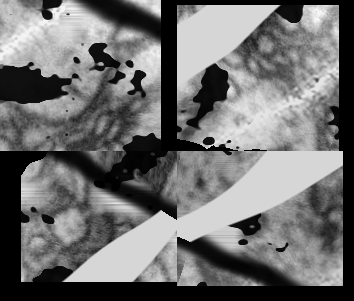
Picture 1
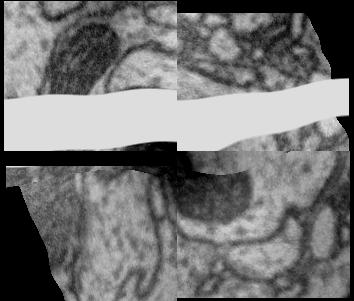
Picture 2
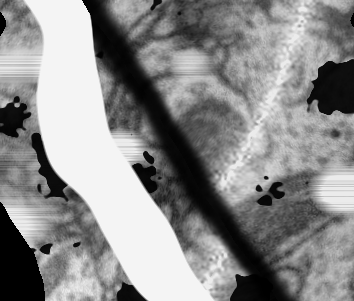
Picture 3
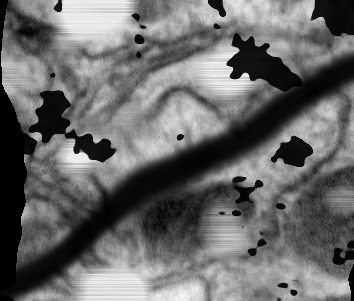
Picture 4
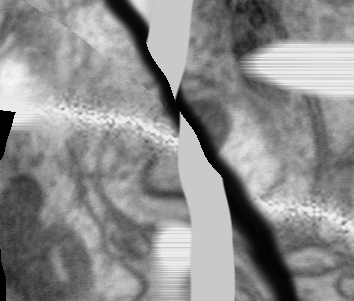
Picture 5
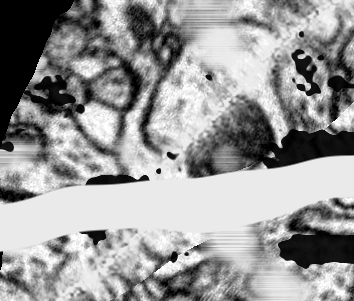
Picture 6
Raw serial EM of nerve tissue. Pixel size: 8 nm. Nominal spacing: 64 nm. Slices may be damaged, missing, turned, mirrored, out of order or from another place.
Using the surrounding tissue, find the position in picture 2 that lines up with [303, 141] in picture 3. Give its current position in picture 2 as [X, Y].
[121, 221]

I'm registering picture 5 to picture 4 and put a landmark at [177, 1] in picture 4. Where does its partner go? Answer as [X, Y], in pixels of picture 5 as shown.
[59, 227]

